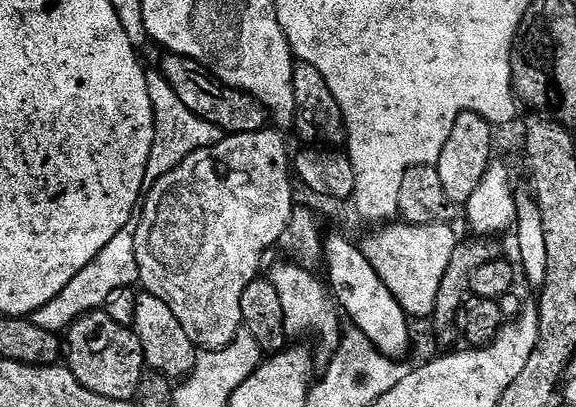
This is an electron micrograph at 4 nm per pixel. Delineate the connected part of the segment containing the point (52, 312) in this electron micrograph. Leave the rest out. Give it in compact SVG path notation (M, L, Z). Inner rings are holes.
M129 228L118 232L118 236L114 236L114 240L110 240L110 244L106 244L106 248L102 248L102 252L98 252L98 256L94 256L94 260L90 260L90 264L86 264L86 268L82 268L82 272L78 272L78 276L74 276L74 280L70 280L70 284L66 284L54 300L50 300L50 304L32 313L30 320L38 328L46 328L46 332L63 335L79 318L103 311L106 300L110 300L113 292L135 287L139 276L136 231Z

